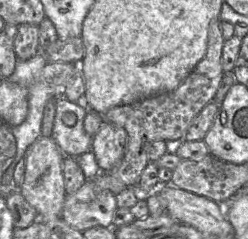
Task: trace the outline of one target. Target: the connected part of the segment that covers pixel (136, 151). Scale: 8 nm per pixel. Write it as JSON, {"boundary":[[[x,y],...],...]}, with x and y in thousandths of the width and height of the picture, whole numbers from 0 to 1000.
{"boundary":[[[867,79],[851,92],[847,113],[843,113],[843,134],[839,134],[835,213],[831,213],[831,226],[827,226],[823,243],[794,268],[794,276],[766,305],[766,314],[710,372],[702,372],[685,385],[653,385],[653,389],[641,389],[641,393],[597,402],[597,406],[585,406],[585,410],[577,410],[569,418],[556,418],[556,423],[548,423],[540,431],[528,431],[528,435],[448,452],[427,473],[411,477],[415,502],[435,506],[435,510],[456,515],[456,519],[468,519],[476,527],[488,527],[512,552],[512,607],[508,607],[504,644],[496,653],[492,674],[452,715],[411,715],[411,720],[448,724],[456,736],[464,736],[472,749],[492,757],[512,778],[548,778],[560,749],[565,749],[565,741],[569,741],[569,728],[573,728],[577,711],[585,707],[585,699],[605,678],[597,669],[597,632],[601,632],[601,615],[613,607],[613,598],[625,594],[625,590],[665,590],[669,594],[669,590],[694,590],[694,586],[718,586],[718,582],[738,582],[742,577],[742,565],[746,565],[750,548],[758,544],[758,536],[766,531],[766,523],[770,523],[774,506],[782,502],[782,494],[810,469],[810,460],[843,427],[859,423],[859,414],[867,406],[867,393],[875,385],[875,372],[879,372],[879,364],[887,356],[887,343],[895,335],[895,322],[899,322],[895,218],[899,218],[899,188],[903,188],[907,172],[903,172],[899,151],[895,151],[895,134],[891,134],[891,117],[887,117],[887,92],[891,92],[887,79]]]}

